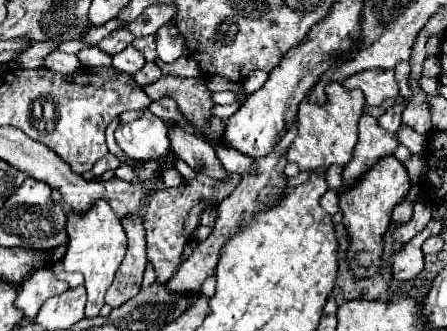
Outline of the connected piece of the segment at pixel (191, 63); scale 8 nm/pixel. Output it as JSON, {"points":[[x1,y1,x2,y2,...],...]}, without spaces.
{"points":[[180,56,180,58,178,58,176,62,172,62,172,64,164,63,159,58,154,62,164,74,182,76,182,78,198,78,198,76,202,76,200,64,198,64,192,56]]}

